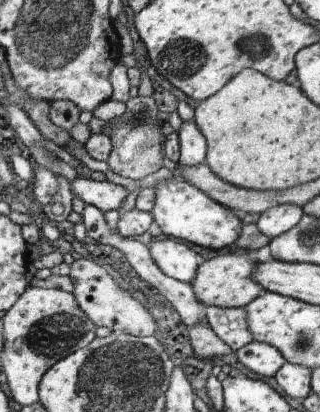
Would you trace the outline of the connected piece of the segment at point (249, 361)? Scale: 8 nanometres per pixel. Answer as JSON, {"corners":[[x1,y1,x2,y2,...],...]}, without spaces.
{"corners":[[252,341,235,353,241,364,263,378,275,377,286,364,281,352,265,342]]}

